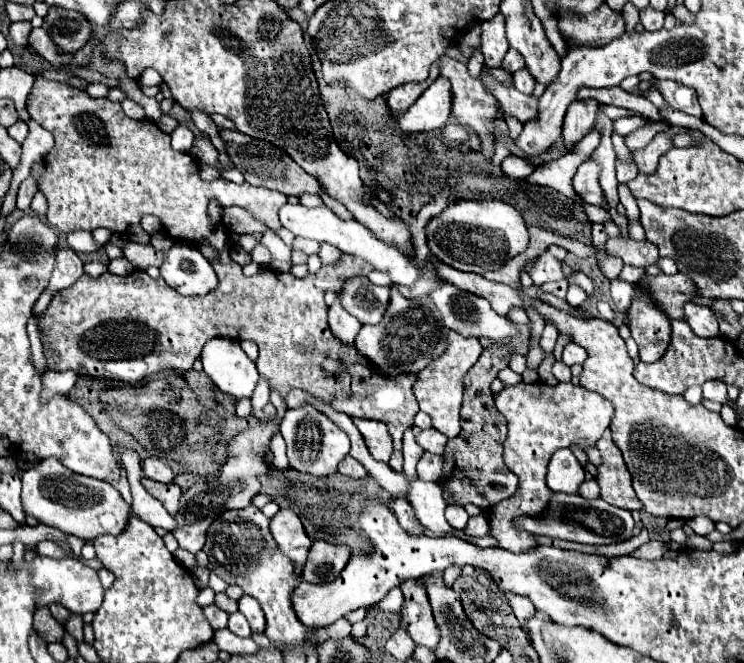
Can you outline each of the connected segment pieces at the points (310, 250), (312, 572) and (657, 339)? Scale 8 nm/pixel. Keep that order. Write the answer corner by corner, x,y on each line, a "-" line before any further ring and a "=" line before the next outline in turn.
295,237
295,241
293,241
293,249
301,249
301,251
305,251
307,255
313,255
313,253
319,253
319,243
313,241
313,239
=
313,541
307,563
301,571
301,581
305,583
331,583
345,569
351,553
345,545
331,545
325,541
=
637,293
627,313
627,325
643,363
655,363
665,355
671,343
671,319
659,307
653,307
653,299

